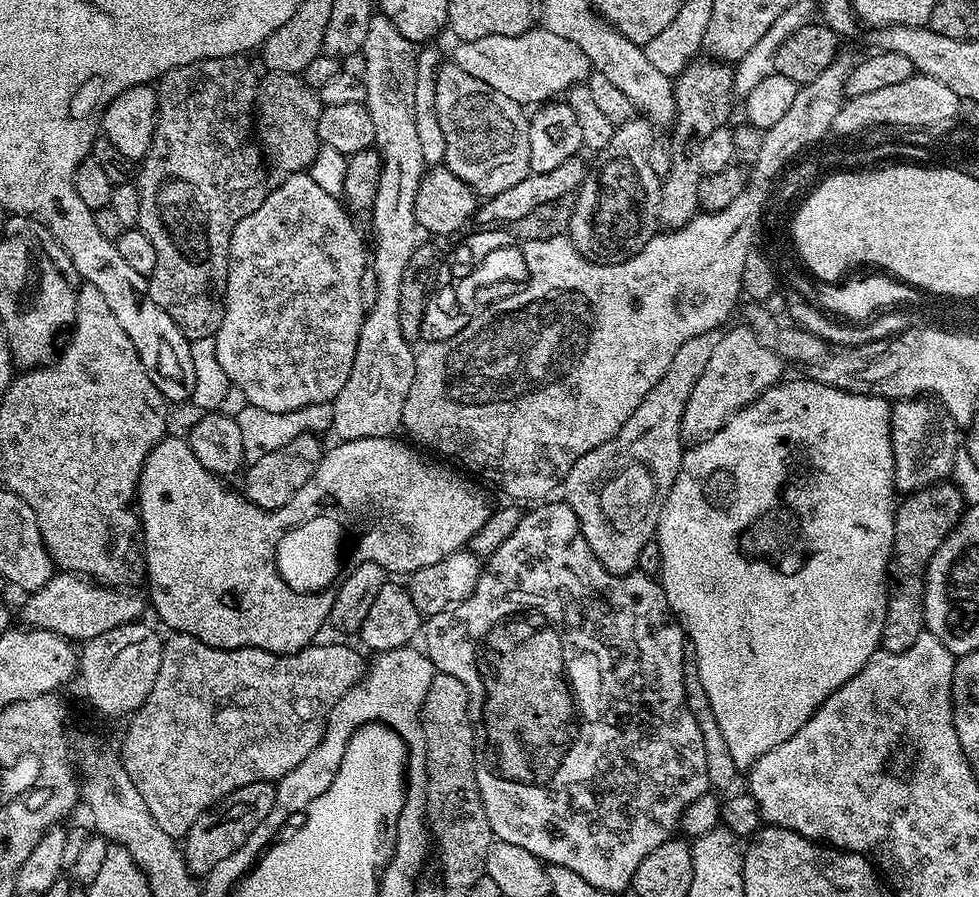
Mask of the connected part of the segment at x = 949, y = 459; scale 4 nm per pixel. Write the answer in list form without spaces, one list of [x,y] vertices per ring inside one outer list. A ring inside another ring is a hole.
[[[897,399],[892,404],[890,438],[894,450],[894,482],[897,493],[918,492],[951,477],[954,458],[962,448],[961,433],[959,436],[956,431],[958,425],[948,412],[931,399]]]

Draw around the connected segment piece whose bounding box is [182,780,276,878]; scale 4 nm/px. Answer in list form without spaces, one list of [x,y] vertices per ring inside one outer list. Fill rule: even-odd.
[[[263,780],[250,782],[250,786],[242,786],[225,798],[219,800],[212,808],[207,808],[190,826],[187,836],[182,840],[182,851],[188,869],[193,877],[204,878],[214,871],[226,858],[230,858],[260,828],[260,824],[270,814],[276,801],[276,784]]]

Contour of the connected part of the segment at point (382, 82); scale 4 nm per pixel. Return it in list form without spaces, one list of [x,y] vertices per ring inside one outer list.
[[[373,15],[370,22],[370,30],[366,30],[366,42],[362,49],[362,55],[365,60],[365,76],[362,79],[362,100],[368,109],[370,119],[374,122],[374,134],[376,135],[375,149],[380,154],[380,177],[378,178],[378,190],[374,194],[374,202],[370,209],[372,216],[372,232],[376,235],[376,245],[370,248],[370,272],[376,275],[376,297],[371,297],[370,307],[365,311],[364,322],[362,324],[362,334],[358,336],[358,350],[354,354],[354,366],[350,366],[350,378],[346,378],[346,386],[331,403],[332,408],[332,425],[331,431],[336,432],[335,439],[343,442],[346,440],[357,440],[358,438],[378,438],[379,436],[392,436],[395,428],[401,427],[400,419],[402,418],[402,406],[406,406],[406,394],[410,394],[410,386],[414,382],[414,366],[416,365],[416,352],[413,345],[402,334],[402,325],[398,323],[398,290],[402,286],[402,270],[406,262],[410,262],[410,254],[416,248],[418,243],[418,229],[416,227],[416,199],[420,183],[426,171],[426,165],[422,158],[422,146],[418,143],[418,129],[414,126],[414,82],[416,81],[416,54],[417,49],[402,34],[398,34],[398,26],[390,22],[382,15]]]

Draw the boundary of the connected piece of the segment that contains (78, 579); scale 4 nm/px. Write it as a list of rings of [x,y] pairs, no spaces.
[[[57,571],[46,582],[44,588],[31,593],[28,600],[18,608],[20,616],[29,628],[41,628],[53,632],[73,642],[83,642],[98,638],[98,634],[106,634],[106,630],[114,630],[120,626],[137,623],[146,612],[146,600],[143,595],[135,596],[135,591],[123,588],[108,588],[105,584],[95,583],[75,572]]]

